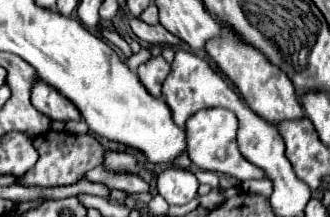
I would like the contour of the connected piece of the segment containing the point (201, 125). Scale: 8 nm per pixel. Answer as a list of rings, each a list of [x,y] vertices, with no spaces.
[[[202,109],[186,121],[188,131],[188,157],[192,163],[206,171],[218,171],[232,175],[240,181],[246,179],[264,179],[264,171],[256,165],[248,163],[236,145],[236,131],[238,131],[238,117],[228,109]]]

